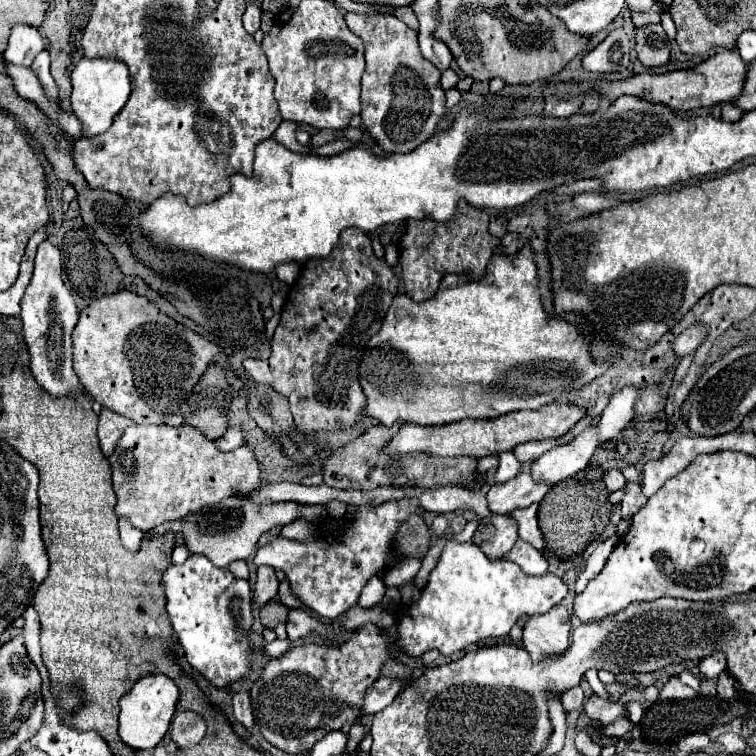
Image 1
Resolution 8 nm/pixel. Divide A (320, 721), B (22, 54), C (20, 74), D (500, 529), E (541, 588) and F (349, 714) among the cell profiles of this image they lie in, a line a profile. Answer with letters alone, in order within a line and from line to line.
A F
B
C
D
E

